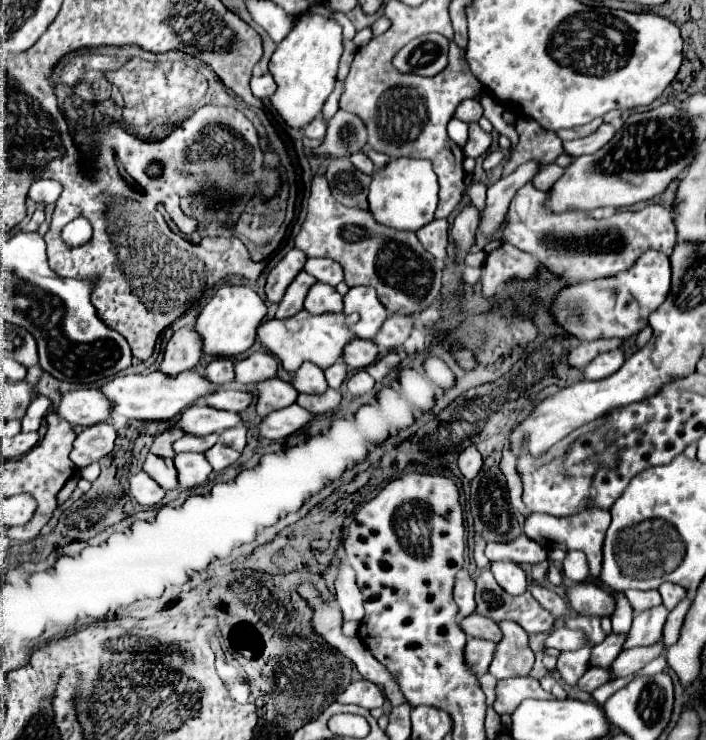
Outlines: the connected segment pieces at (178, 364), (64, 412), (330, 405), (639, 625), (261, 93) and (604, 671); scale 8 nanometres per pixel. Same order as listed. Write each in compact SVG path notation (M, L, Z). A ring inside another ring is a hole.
M193 326L179 328L165 350L165 358L161 364L161 372L169 376L177 376L183 370L195 368L199 358L203 356L203 342L199 342L199 334L195 334Z
M83 388L63 394L61 404L57 406L57 414L73 426L95 426L99 422L111 420L111 402L103 398L99 388Z
M329 388L323 394L315 394L315 396L311 396L311 394L299 394L299 398L297 398L297 404L303 406L305 410L313 412L313 414L335 412L335 408L339 406L339 402L341 402L341 394L339 394L339 390L333 390L333 388Z
M663 606L649 608L645 612L639 612L633 618L633 626L627 634L627 642L623 648L637 648L637 646L651 646L657 644L663 636L663 624L667 620L667 610Z
M253 70L253 76L251 78L251 92L255 98L265 100L265 98L269 98L275 92L277 84L275 84L275 80L273 80L273 76L271 76L269 70L266 73L260 72L258 76L254 72L256 70ZM254 74L256 75L255 77Z
M589 668L587 674L583 674L583 678L579 678L577 686L579 686L579 690L591 694L595 688L599 688L601 684L605 684L609 680L611 680L609 668Z

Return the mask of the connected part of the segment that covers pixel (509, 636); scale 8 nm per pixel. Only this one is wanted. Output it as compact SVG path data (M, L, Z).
M501 622L503 640L495 648L495 658L489 664L489 674L497 680L527 676L533 666L533 652L527 646L527 632L517 622Z

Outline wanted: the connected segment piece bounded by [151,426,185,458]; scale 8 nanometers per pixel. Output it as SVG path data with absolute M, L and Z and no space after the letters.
M171 426L169 430L165 430L163 434L159 434L157 438L155 438L155 442L153 442L153 446L151 446L151 452L153 454L157 454L157 456L163 456L163 458L173 458L175 456L175 452L173 452L173 442L177 440L177 438L181 438L185 432L181 430L181 428L177 428L177 426Z

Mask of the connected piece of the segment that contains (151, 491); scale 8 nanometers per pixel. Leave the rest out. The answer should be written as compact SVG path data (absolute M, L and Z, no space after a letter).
M145 472L131 476L131 494L141 506L147 506L147 508L161 504L161 500L165 498L165 490Z

